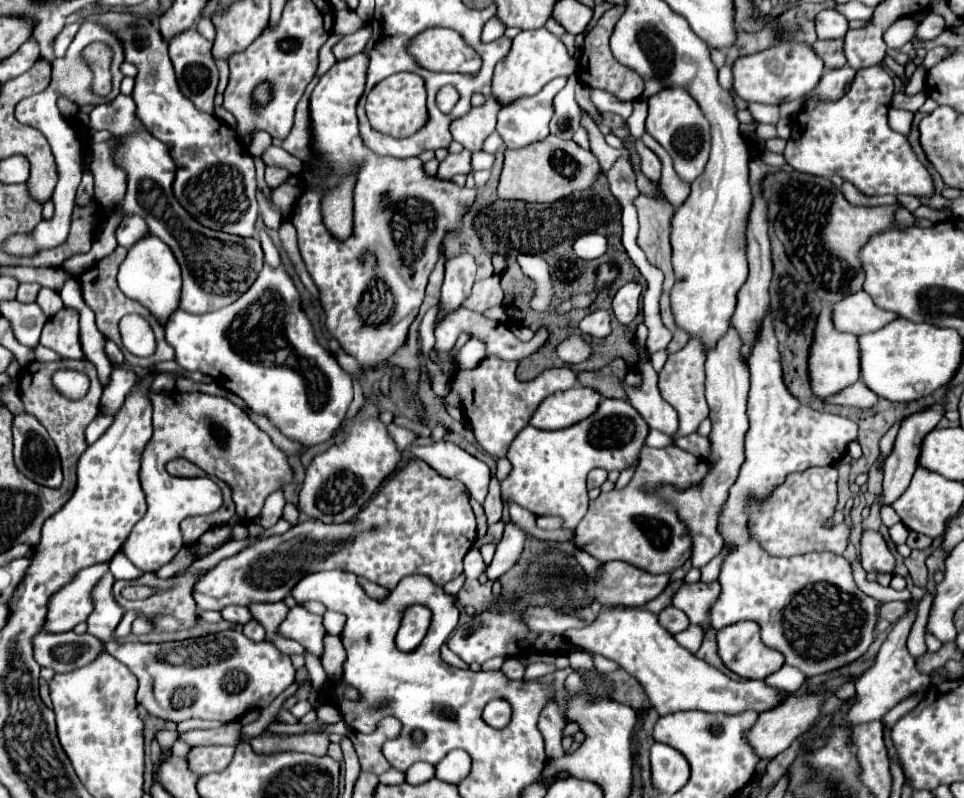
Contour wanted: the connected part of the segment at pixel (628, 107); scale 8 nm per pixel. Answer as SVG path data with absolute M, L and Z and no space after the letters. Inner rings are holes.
M599 89L592 90L591 102L600 113L612 112L620 115L624 120L627 120L633 111L632 102L620 101L608 92Z

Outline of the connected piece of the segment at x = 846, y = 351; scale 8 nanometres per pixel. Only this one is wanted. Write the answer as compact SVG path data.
M823 304L813 332L813 344L809 348L807 358L807 372L809 372L809 386L811 392L819 398L831 396L839 392L841 388L847 388L849 384L859 380L859 348L857 348L857 336L837 332L831 322L831 306Z

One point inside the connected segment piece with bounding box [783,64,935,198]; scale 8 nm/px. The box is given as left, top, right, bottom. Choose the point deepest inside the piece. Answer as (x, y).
(851, 137)

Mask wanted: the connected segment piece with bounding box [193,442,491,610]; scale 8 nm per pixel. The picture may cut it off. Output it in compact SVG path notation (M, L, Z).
M453 442L411 446L411 452L417 458L411 458L403 468L393 472L379 486L379 490L373 494L367 506L357 514L355 520L343 524L323 524L321 520L299 522L281 536L261 538L251 546L247 546L245 550L241 550L239 554L221 560L213 570L209 570L197 582L193 590L193 598L197 600L199 610L223 610L229 604L251 606L255 602L281 602L285 600L285 596L289 596L293 586L307 574L335 570L335 568L367 578L389 590L393 590L397 582L407 574L425 574L439 586L445 586L449 580L457 578L463 572L463 556L477 540L475 514L469 504L469 494L477 502L485 500L491 479L489 466L477 460L475 456L467 454L463 448L459 448Z

